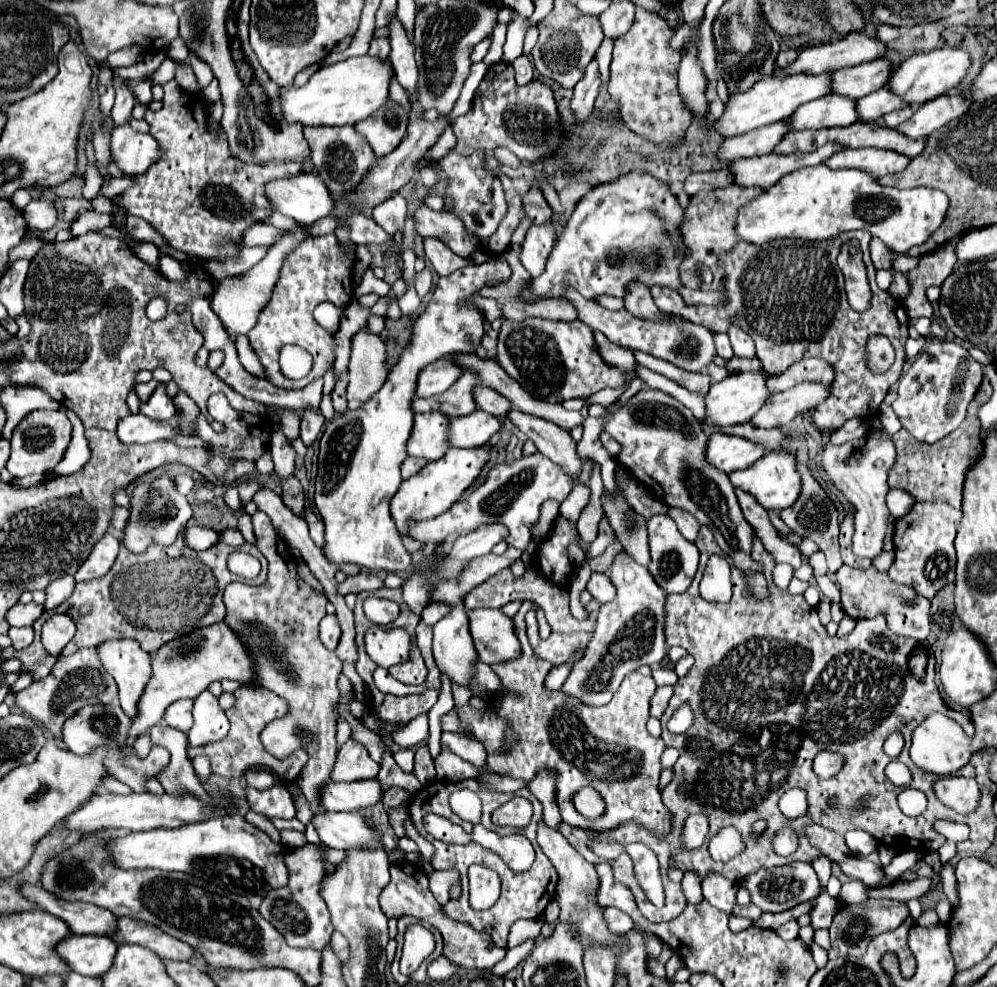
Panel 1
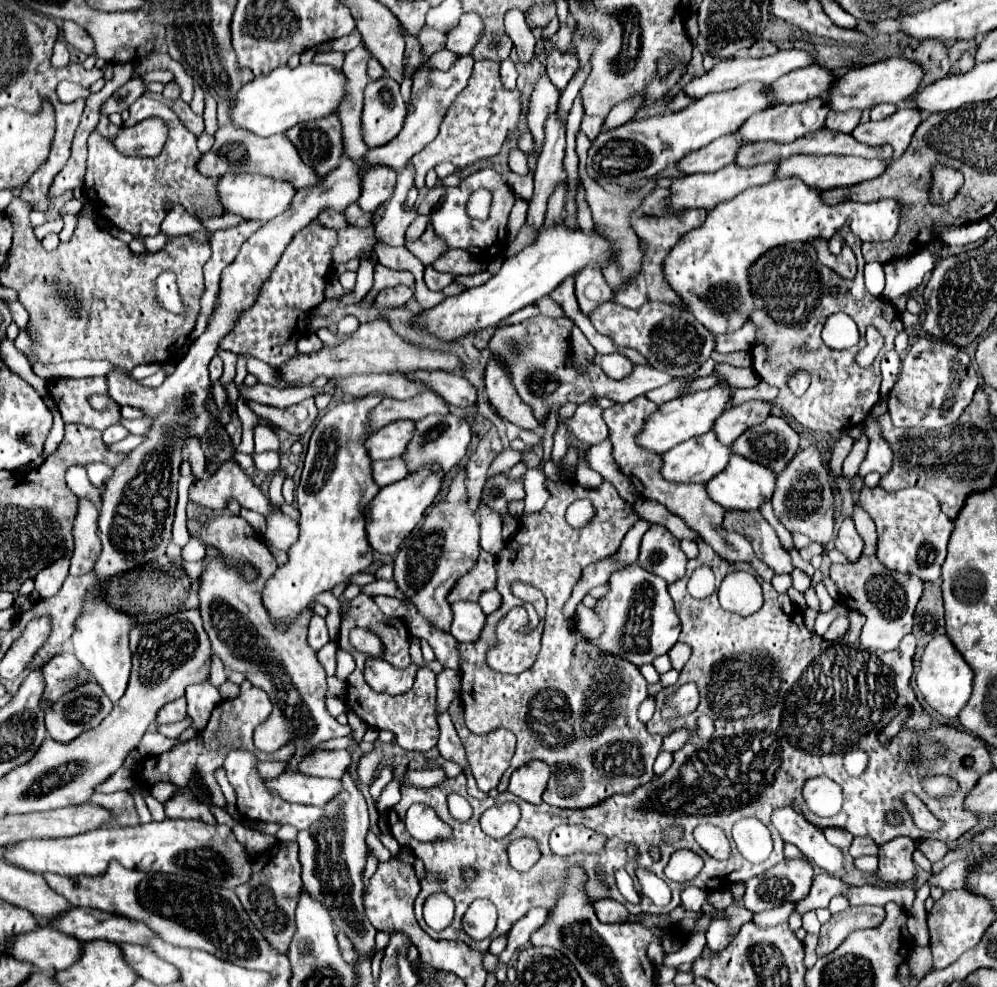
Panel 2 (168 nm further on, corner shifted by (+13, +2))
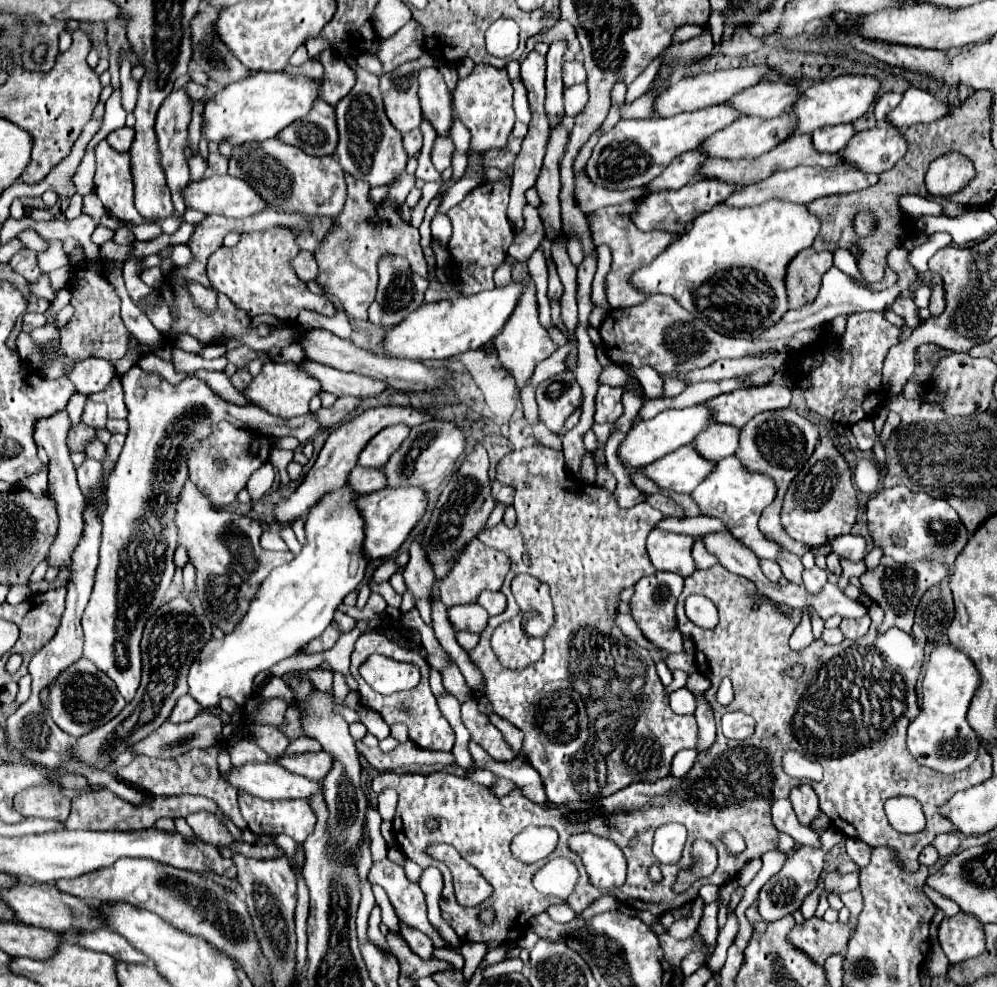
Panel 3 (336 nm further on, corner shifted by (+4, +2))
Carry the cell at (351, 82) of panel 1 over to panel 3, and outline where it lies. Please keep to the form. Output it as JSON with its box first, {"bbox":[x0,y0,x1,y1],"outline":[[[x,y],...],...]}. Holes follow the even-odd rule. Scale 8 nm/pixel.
{"bbox":[202,72,324,146],"outline":[[[256,72],[238,84],[230,84],[204,102],[202,118],[206,122],[206,138],[214,142],[228,140],[232,146],[274,138],[314,108],[322,84],[324,80],[288,72]]]}

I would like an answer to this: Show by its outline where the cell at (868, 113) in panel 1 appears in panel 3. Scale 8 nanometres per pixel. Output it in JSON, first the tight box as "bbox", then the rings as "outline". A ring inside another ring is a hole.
{"bbox":[812,124,856,152],"outline":[[[852,124],[822,126],[812,132],[812,142],[818,152],[840,152],[846,148],[850,138],[856,134]]]}

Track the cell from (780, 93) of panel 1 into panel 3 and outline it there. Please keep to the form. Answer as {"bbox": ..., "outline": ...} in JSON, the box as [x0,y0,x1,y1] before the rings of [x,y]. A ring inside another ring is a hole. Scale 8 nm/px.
{"bbox":[586,102,738,190],"outline":[[[722,102],[694,112],[682,112],[670,118],[648,118],[648,120],[620,120],[608,134],[604,134],[592,150],[592,156],[586,164],[586,172],[596,186],[608,190],[626,190],[642,188],[652,182],[662,170],[682,152],[696,150],[708,140],[714,132],[730,126],[738,120],[738,112],[732,104]]]}

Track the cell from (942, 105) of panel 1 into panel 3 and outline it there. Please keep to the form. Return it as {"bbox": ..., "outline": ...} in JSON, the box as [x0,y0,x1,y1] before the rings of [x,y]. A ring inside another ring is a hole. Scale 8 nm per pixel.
{"bbox":[842,124,906,174],"outline":[[[878,124],[870,130],[856,132],[842,154],[846,156],[848,164],[856,164],[864,172],[882,174],[892,170],[896,162],[904,158],[906,150],[906,138],[896,126]]]}

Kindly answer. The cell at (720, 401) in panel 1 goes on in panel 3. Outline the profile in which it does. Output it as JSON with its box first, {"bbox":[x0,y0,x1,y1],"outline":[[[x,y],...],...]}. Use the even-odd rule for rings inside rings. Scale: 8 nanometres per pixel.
{"bbox":[618,402,714,466],"outline":[[[700,402],[700,404],[688,406],[688,408],[664,410],[664,412],[656,414],[650,420],[642,420],[642,422],[634,424],[632,430],[628,432],[626,440],[622,442],[622,448],[620,448],[618,454],[620,454],[622,462],[624,462],[624,466],[648,466],[654,460],[674,452],[676,448],[690,444],[712,422],[714,422],[714,410],[708,406],[708,402]]]}

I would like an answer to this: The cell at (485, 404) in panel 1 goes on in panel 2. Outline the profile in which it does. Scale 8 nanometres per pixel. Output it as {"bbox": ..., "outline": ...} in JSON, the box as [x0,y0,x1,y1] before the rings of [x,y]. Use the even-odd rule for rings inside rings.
{"bbox":[407,370,477,408],"outline":[[[417,370],[407,374],[407,378],[413,378],[421,382],[425,388],[437,392],[447,404],[453,404],[459,408],[467,408],[475,404],[477,392],[461,374],[445,372],[445,370],[433,370],[433,372]]]}

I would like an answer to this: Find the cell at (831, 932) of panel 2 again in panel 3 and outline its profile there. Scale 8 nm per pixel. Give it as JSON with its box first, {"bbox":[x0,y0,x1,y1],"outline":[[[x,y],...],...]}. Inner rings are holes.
{"bbox":[790,918,854,966],"outline":[[[810,918],[804,922],[804,926],[796,926],[790,932],[790,942],[802,948],[816,964],[822,966],[828,956],[844,952],[854,928],[854,920],[848,920],[846,924],[828,924],[826,920]]]}

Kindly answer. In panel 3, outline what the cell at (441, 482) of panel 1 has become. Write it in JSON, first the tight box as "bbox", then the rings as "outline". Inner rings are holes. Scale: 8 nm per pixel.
{"bbox":[358,486,428,558],"outline":[[[400,486],[400,488],[384,488],[366,496],[358,498],[358,510],[362,512],[364,518],[364,552],[374,558],[386,558],[392,556],[400,550],[400,546],[406,542],[408,534],[414,530],[414,526],[420,522],[422,514],[428,508],[428,494],[422,488],[410,488],[410,486]]]}

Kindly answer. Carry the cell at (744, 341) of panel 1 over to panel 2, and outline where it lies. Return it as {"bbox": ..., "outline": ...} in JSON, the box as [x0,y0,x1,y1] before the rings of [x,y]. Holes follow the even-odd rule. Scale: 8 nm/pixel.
{"bbox":[663,178,901,332],"outline":[[[799,178],[771,180],[709,210],[703,226],[687,232],[671,248],[663,260],[663,274],[683,306],[709,332],[735,332],[749,320],[755,308],[749,288],[749,268],[759,256],[789,242],[809,242],[817,236],[829,240],[847,220],[849,230],[863,242],[885,242],[895,236],[899,214],[901,204],[891,198],[869,204],[845,202],[839,206],[827,206],[821,202],[821,194],[805,186]]]}

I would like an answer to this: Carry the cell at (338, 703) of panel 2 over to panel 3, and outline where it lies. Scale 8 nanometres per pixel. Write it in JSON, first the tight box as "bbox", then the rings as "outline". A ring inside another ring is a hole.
{"bbox":[308,668,332,694],"outline":[[[326,668],[320,670],[308,670],[310,680],[314,682],[314,686],[324,692],[324,694],[332,694],[332,672]]]}

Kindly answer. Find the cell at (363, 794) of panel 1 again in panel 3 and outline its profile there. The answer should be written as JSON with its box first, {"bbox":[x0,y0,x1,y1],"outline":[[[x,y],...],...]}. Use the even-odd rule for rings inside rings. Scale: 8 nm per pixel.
{"bbox":[226,762,324,800],"outline":[[[252,762],[242,768],[232,768],[226,780],[238,790],[246,790],[252,796],[264,800],[308,800],[318,792],[324,792],[324,784],[292,774],[276,762]]]}

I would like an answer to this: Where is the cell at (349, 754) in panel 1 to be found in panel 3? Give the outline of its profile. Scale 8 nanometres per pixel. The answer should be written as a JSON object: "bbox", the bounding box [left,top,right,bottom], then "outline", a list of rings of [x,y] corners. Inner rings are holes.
{"bbox":[276,752,334,780],"outline":[[[318,752],[318,754],[294,754],[294,756],[282,756],[276,758],[278,764],[288,768],[294,774],[306,776],[310,780],[324,780],[328,772],[332,770],[334,758],[328,752]]]}

